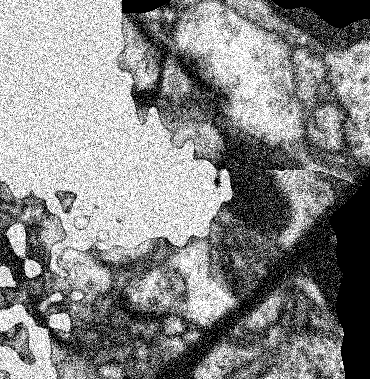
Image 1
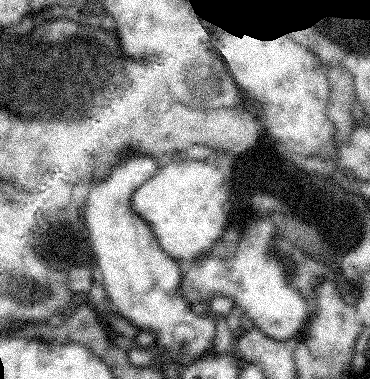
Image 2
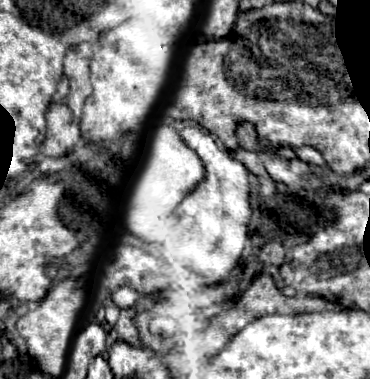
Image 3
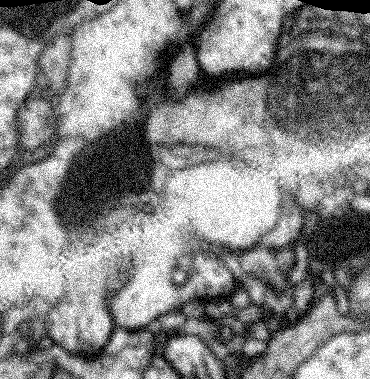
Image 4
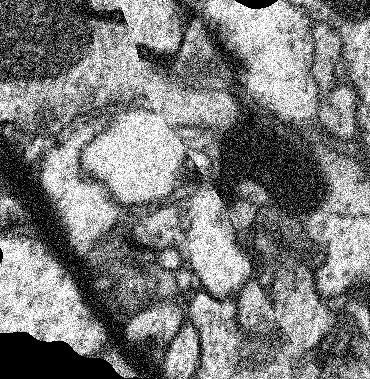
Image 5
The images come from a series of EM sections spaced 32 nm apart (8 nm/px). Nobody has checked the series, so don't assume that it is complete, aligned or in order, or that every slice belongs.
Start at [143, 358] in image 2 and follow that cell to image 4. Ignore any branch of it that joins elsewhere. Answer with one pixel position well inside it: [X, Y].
[252, 348]

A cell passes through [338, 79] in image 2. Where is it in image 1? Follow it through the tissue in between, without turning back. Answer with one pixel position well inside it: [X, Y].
[309, 70]

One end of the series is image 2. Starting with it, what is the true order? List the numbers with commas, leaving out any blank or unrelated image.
2, 3, 5, 1, 4

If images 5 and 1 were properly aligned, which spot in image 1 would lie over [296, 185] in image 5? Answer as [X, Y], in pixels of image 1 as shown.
[260, 203]

